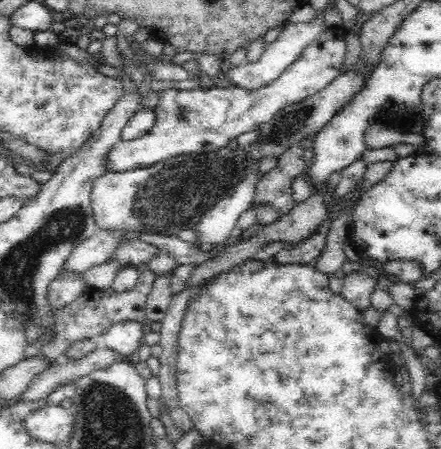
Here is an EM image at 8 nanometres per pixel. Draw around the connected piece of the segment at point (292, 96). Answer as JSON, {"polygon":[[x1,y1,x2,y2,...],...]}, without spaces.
{"polygon":[[330,29,304,47,297,60,268,86,247,91,223,83,209,89,163,90,154,108,152,128,142,138,117,142,107,154,106,169,109,172,124,172,162,163,182,153,195,155,223,149,240,134,252,132,261,124,270,122,279,110,315,95,334,82,340,74,345,56,346,41,337,38,333,29]]}

